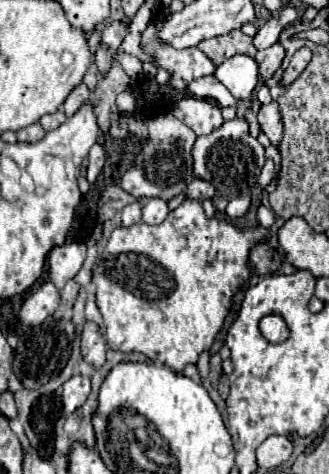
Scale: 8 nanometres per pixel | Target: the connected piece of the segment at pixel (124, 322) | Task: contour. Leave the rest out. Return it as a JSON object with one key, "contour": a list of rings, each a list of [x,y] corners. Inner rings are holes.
{"contour":[[[184,200],[158,226],[140,222],[128,228],[116,228],[94,270],[96,304],[104,318],[108,346],[120,352],[140,352],[174,372],[182,372],[188,364],[196,364],[198,356],[212,348],[238,290],[250,288],[254,276],[248,266],[250,250],[268,240],[270,230],[264,226],[258,224],[240,230],[228,220],[208,218],[202,204],[196,200]]]}

